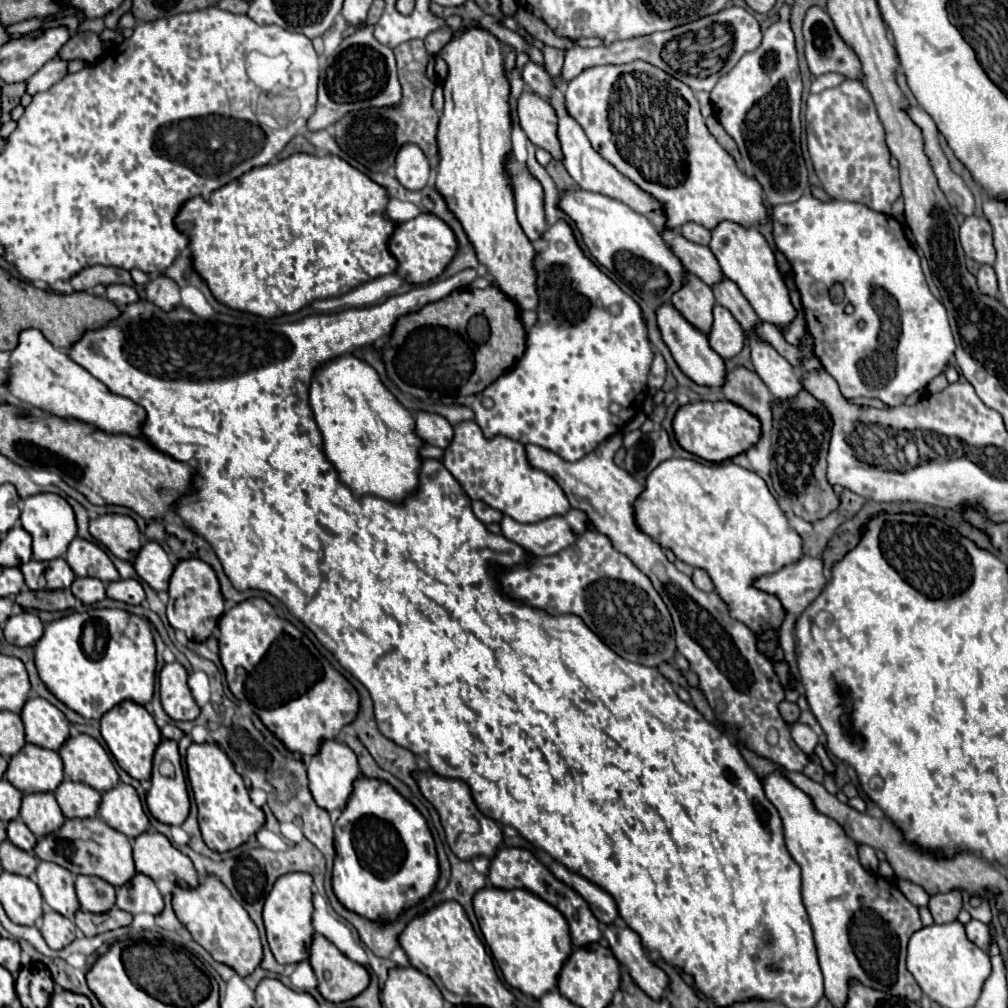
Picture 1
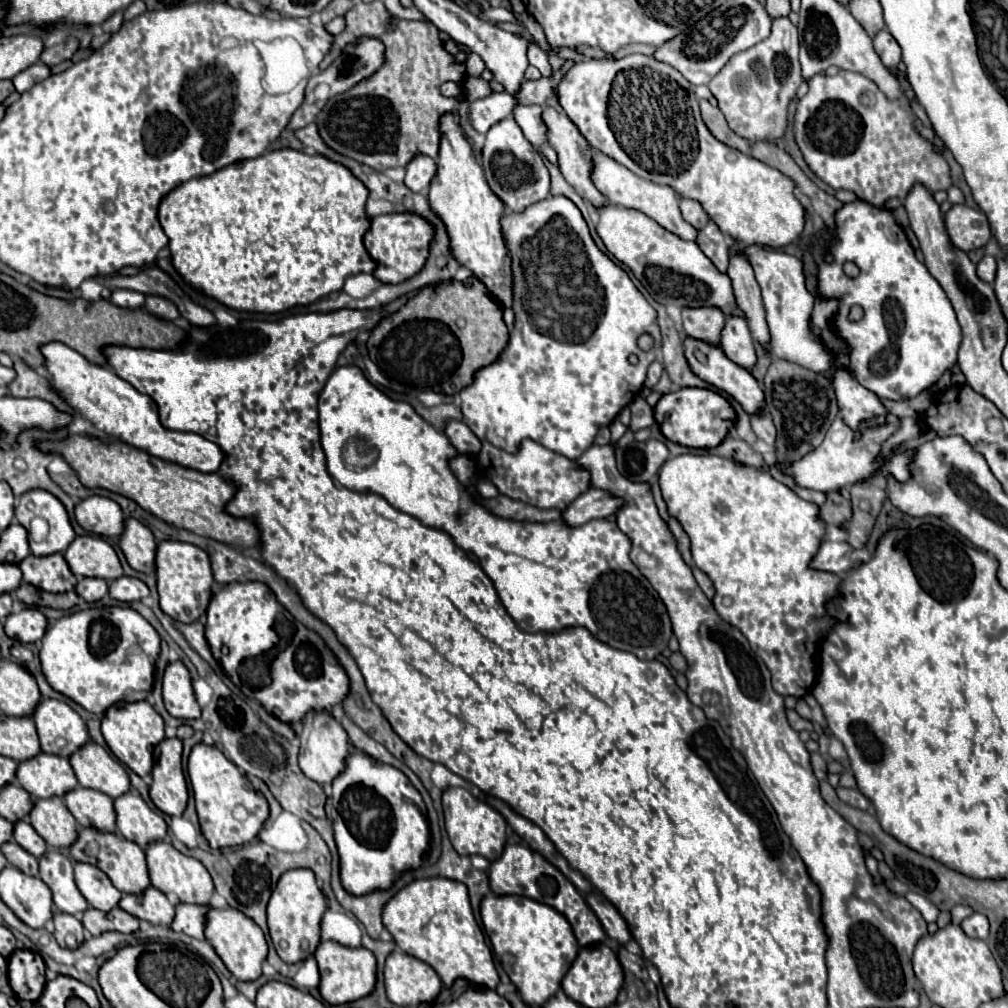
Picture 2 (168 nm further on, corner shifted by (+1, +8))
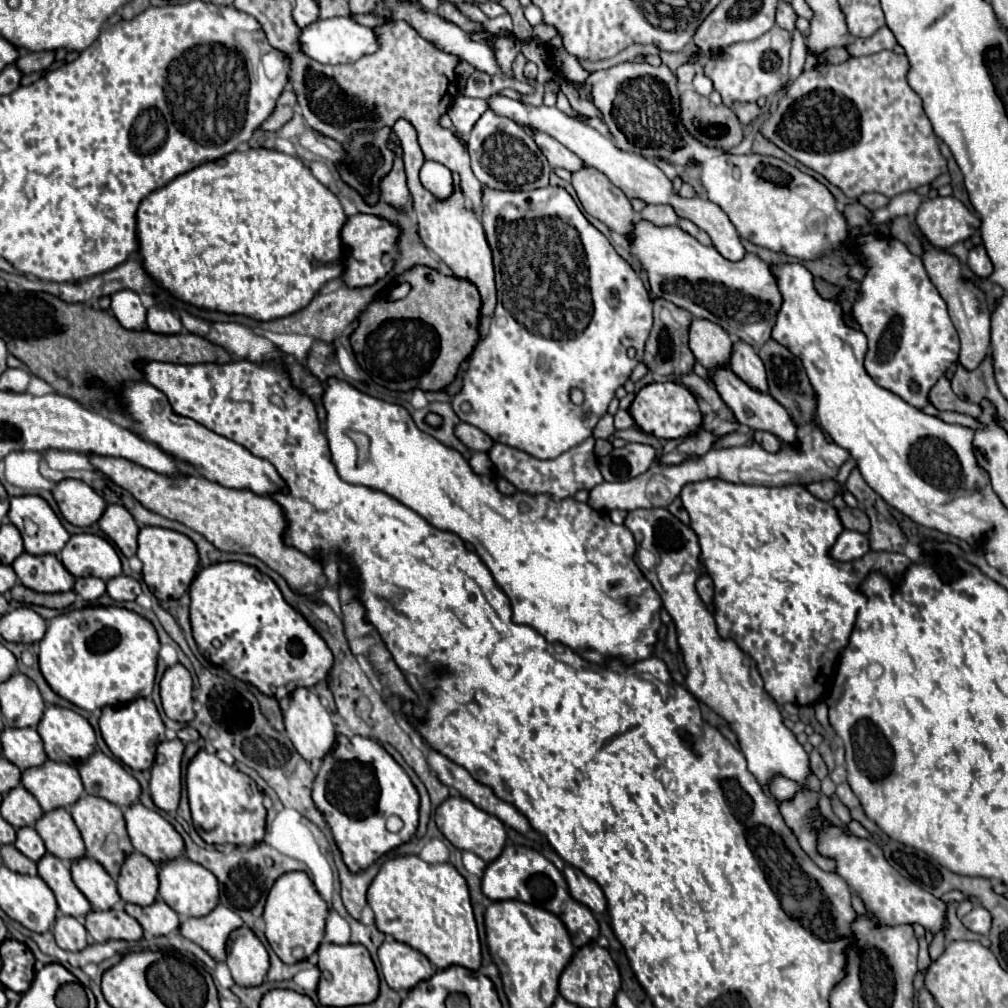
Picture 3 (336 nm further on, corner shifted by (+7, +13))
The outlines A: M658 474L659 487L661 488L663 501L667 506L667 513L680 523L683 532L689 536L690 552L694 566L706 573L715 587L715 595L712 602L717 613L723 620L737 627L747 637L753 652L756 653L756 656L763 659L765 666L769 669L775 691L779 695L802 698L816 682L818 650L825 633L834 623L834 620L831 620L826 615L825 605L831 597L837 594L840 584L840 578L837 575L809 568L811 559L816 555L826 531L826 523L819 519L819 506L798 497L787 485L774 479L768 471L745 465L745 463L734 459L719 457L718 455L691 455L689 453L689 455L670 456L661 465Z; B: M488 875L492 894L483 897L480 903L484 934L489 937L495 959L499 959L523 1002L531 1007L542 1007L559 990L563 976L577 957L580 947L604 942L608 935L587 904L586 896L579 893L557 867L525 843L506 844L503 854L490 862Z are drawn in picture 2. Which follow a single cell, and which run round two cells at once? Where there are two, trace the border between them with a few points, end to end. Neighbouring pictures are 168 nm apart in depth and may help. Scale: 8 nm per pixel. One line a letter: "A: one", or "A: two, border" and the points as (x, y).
A: one
B: two, border (492, 894), (520, 894), (552, 906), (570, 924), (575, 940), (580, 946)

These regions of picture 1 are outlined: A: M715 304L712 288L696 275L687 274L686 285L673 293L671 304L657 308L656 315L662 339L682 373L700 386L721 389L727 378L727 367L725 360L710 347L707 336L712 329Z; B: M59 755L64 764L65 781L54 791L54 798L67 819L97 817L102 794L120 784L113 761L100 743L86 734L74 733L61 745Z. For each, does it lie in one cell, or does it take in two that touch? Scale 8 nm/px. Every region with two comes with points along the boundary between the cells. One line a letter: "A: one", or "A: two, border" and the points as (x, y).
A: two, border (670, 304), (691, 324), (706, 334)
B: two, border (65, 778), (88, 784), (101, 794)

